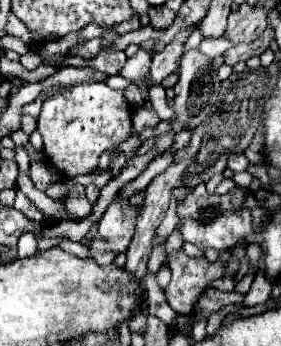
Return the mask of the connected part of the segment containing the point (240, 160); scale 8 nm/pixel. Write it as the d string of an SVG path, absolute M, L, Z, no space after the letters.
M231 154L227 160L227 168L233 172L243 172L247 170L247 166L249 166L249 160L245 154Z

